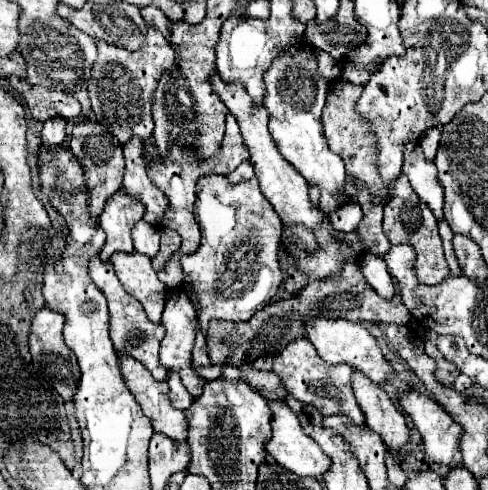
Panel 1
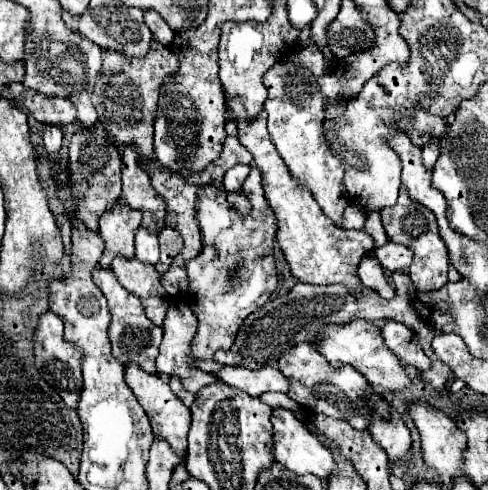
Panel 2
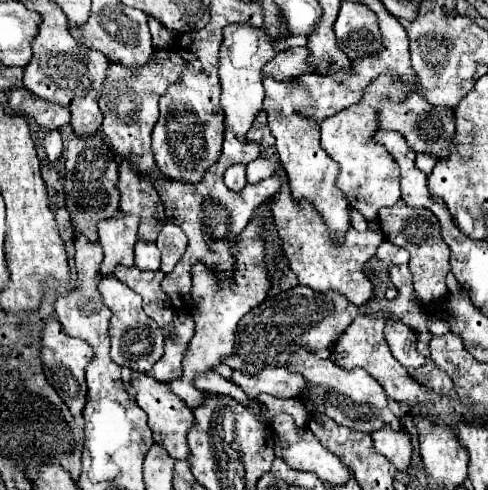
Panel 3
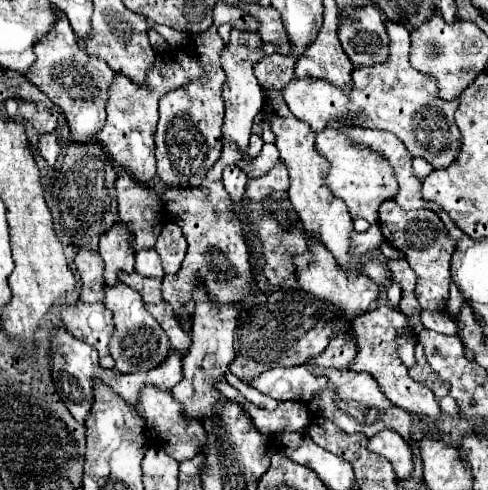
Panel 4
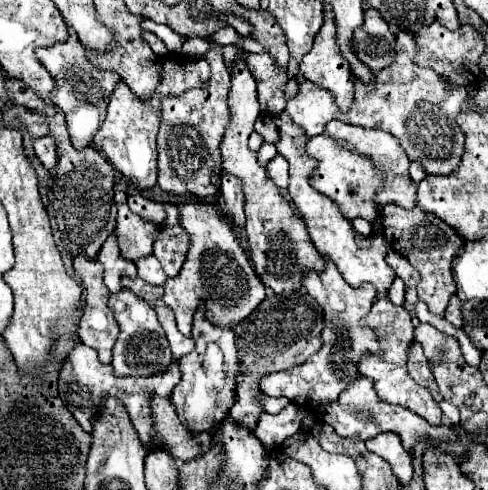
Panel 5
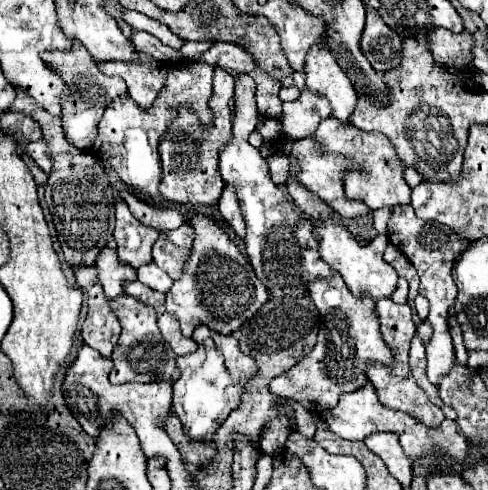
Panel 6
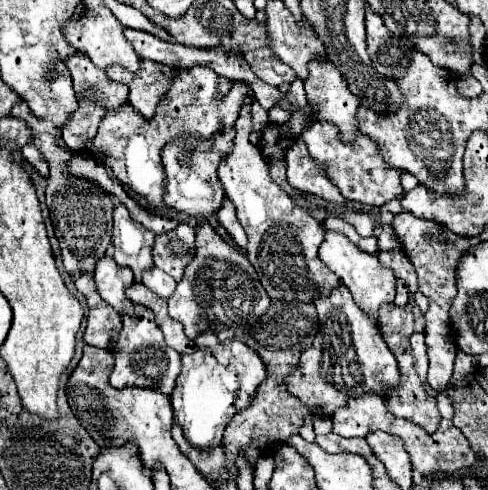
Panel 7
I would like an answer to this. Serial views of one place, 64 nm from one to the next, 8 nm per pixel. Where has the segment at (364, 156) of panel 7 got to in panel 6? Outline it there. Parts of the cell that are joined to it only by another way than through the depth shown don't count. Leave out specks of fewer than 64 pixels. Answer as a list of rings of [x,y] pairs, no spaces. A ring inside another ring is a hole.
[[[326,118],[320,122],[320,126],[312,134],[312,138],[326,154],[340,154],[354,164],[344,174],[344,192],[348,198],[360,200],[360,202],[368,204],[368,208],[372,208],[372,210],[384,208],[384,206],[408,204],[410,188],[402,178],[404,164],[400,164],[396,160],[396,152],[388,144],[388,140],[384,140],[384,136],[372,134],[372,132],[360,132],[360,128],[356,128],[356,126],[344,128],[344,124],[338,124],[338,120]]]

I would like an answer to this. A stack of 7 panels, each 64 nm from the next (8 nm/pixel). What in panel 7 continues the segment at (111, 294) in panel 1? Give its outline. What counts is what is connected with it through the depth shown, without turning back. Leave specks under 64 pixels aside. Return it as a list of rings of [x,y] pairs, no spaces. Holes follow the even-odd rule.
[[[134,306],[134,318],[122,316],[122,322],[124,322],[124,328],[112,352],[116,364],[110,374],[110,384],[114,388],[152,388],[170,396],[176,376],[180,374],[180,368],[182,368],[180,354],[166,346],[162,330],[158,328],[148,308]]]

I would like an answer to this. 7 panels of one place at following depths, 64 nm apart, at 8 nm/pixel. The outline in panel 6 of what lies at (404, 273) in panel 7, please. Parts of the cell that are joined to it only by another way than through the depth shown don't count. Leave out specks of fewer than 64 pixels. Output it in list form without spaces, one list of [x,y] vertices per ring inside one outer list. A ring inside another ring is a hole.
[[[388,244],[383,259],[398,272],[398,276],[404,276],[404,278],[410,282],[408,306],[414,308],[414,298],[416,298],[416,294],[418,294],[418,274],[416,274],[416,268],[414,268],[412,262],[410,262],[398,248],[394,248],[392,244]]]

